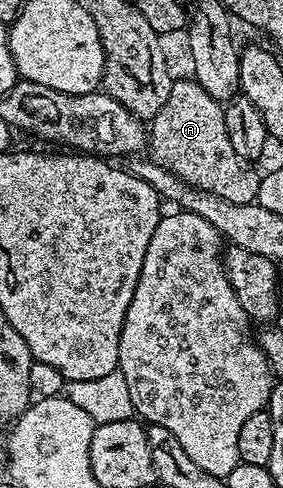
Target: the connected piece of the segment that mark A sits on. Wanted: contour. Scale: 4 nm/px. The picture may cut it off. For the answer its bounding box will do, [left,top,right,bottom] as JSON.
[149,78,260,204]

